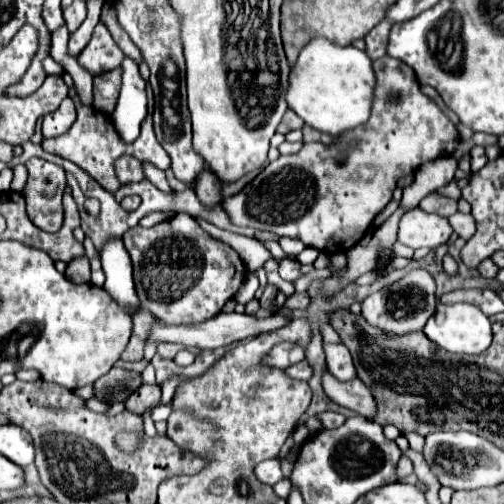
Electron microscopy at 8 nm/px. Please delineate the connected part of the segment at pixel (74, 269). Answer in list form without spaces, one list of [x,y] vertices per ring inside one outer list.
[[[85,255],[73,259],[69,265],[67,265],[67,271],[65,271],[67,279],[71,279],[73,283],[87,283],[91,281],[91,269],[89,269],[89,259]]]

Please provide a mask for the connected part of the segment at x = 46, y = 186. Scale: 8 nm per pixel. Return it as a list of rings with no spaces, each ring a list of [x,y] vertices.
[[[37,157],[29,159],[25,167],[29,171],[29,179],[23,189],[27,215],[39,229],[55,233],[63,225],[61,195],[65,189],[65,171],[59,165]]]

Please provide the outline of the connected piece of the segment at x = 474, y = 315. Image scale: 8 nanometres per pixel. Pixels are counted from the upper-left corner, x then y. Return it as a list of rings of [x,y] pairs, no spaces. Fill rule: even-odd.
[[[437,303],[437,311],[431,315],[431,319],[427,321],[423,331],[435,345],[439,345],[441,349],[445,349],[449,353],[475,355],[475,353],[483,353],[491,345],[489,317],[479,307],[467,305],[467,303],[453,303],[453,305]]]

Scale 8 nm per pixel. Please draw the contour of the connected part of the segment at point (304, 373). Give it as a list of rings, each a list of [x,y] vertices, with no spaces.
[[[299,361],[299,363],[291,365],[291,367],[287,367],[287,369],[285,369],[285,375],[287,375],[289,379],[307,381],[307,379],[313,375],[313,371],[311,371],[311,367],[309,367],[305,361]]]

